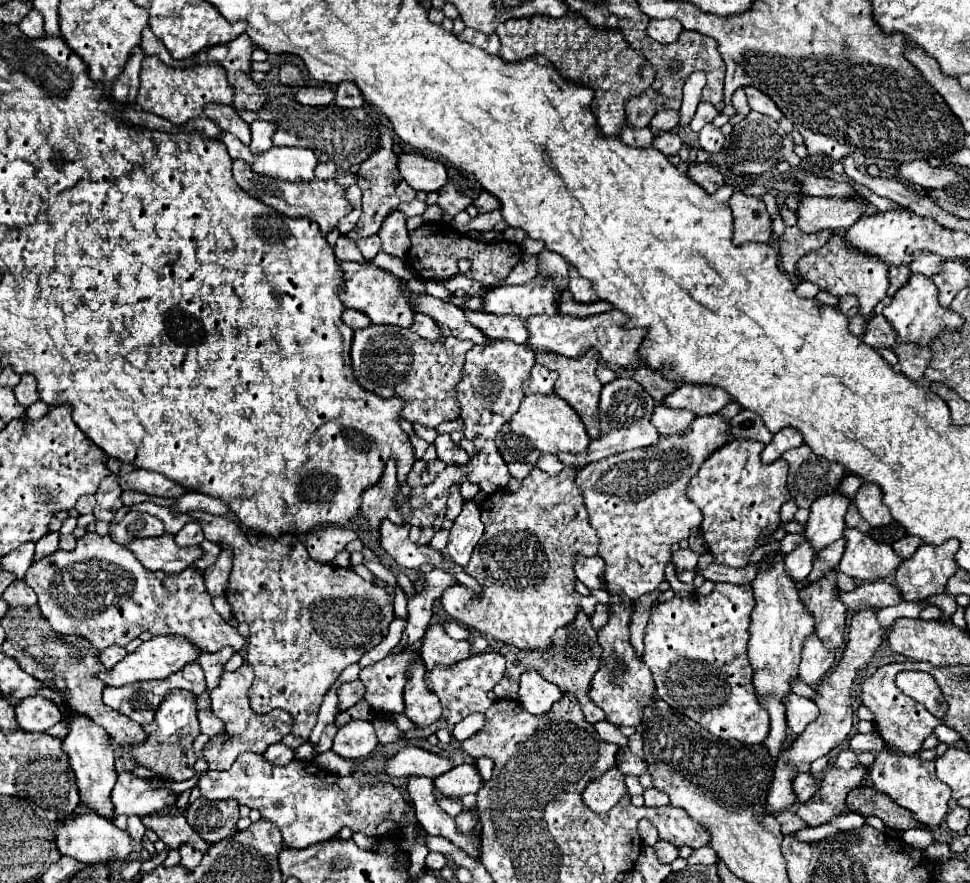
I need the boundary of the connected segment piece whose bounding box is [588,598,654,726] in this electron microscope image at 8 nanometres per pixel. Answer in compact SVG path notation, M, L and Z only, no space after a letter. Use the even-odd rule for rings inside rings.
M610 598L610 620L598 632L598 642L602 646L600 670L592 678L592 686L588 690L588 698L600 706L606 714L606 720L622 726L636 726L642 722L642 706L654 696L654 682L650 670L642 664L630 646L628 622L630 622L630 602L622 602L618 598Z

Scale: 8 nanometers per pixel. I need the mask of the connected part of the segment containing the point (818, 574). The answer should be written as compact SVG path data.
M840 538L834 544L830 544L828 548L824 548L822 552L818 552L814 558L814 568L808 576L808 582L820 580L820 578L824 578L826 572L836 570L840 564L840 558L844 556L844 546L846 546L846 542L844 542L844 538Z

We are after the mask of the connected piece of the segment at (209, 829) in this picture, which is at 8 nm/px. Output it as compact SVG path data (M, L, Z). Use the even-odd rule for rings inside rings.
M198 798L188 808L186 820L202 836L202 840L214 844L224 838L232 838L238 832L238 804L232 800L212 802L208 798Z

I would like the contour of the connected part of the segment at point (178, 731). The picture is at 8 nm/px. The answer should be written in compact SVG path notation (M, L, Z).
M172 690L164 702L158 706L154 720L144 726L148 730L146 742L140 746L130 746L130 758L136 760L140 766L152 770L160 778L168 778L172 782L188 780L194 776L194 762L196 754L192 748L194 738L200 734L198 716L196 716L196 696L190 690Z

